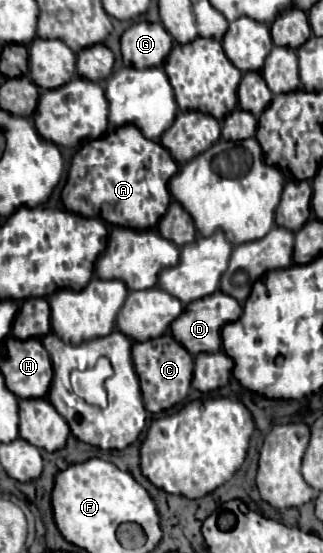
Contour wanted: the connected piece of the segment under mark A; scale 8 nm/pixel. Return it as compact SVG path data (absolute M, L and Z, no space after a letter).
M119 126L83 144L73 156L61 200L67 210L83 216L99 216L109 226L149 230L157 226L171 202L167 182L175 172L177 164L161 144L145 138L135 126Z

